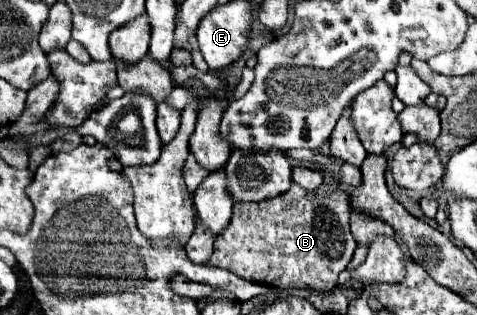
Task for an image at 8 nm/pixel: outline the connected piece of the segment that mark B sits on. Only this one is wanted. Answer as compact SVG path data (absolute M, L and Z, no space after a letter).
M296 183L288 193L260 203L234 203L230 225L214 241L214 253L208 265L228 269L238 277L264 283L276 289L316 289L332 291L338 275L348 267L356 241L350 233L350 201L346 191L334 185L322 185L314 191L300 189Z

